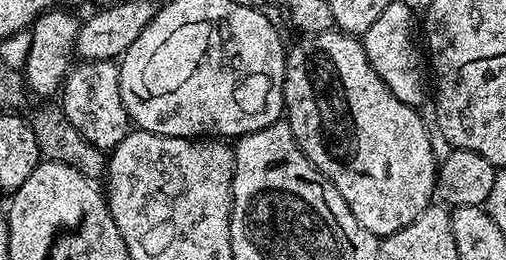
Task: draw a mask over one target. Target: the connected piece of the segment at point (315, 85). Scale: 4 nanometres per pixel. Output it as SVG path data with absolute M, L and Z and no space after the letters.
M331 28L326 33L320 33L319 35L302 36L297 39L294 45L290 44L285 55L283 95L285 96L284 116L295 135L298 147L305 153L306 159L333 184L335 191L339 191L339 195L343 195L347 207L351 207L351 215L355 215L355 219L359 219L359 223L364 229L371 231L378 239L384 239L390 237L395 231L407 227L407 223L411 223L422 211L429 208L435 197L439 162L432 155L427 127L424 125L420 112L414 106L400 102L384 85L383 79L372 69L362 42L354 34L343 33L336 28Z

